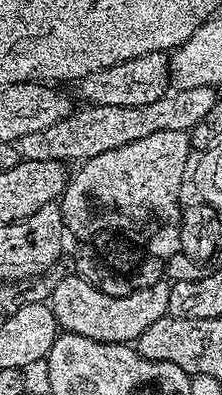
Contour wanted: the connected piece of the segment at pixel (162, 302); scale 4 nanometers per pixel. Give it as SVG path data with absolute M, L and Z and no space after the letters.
M62 275L59 276L58 285L54 288L54 294L50 296L48 304L53 309L59 326L65 332L88 335L88 339L104 343L125 345L137 342L138 337L151 323L156 323L156 319L169 314L170 285L162 280L150 289L138 289L133 293L115 295L100 291L83 277Z

